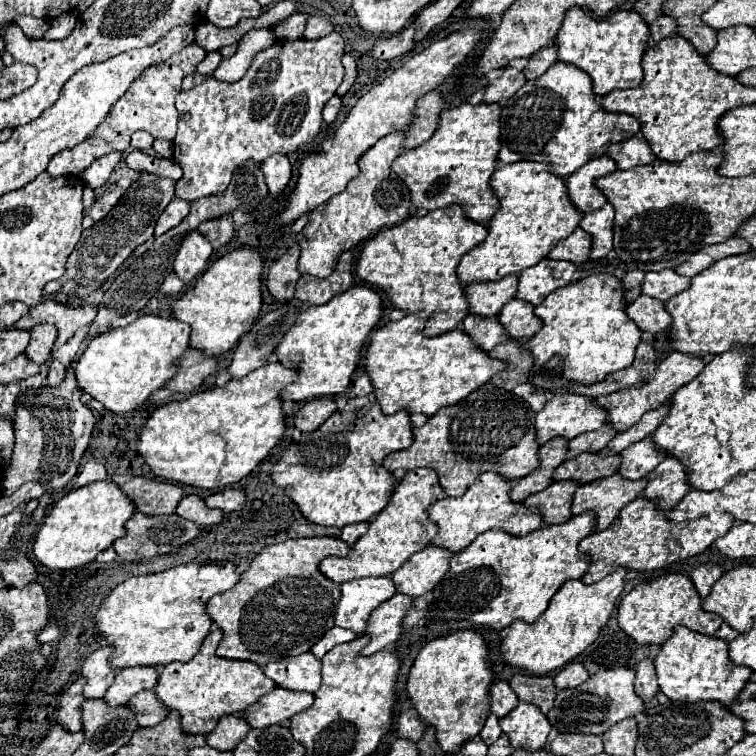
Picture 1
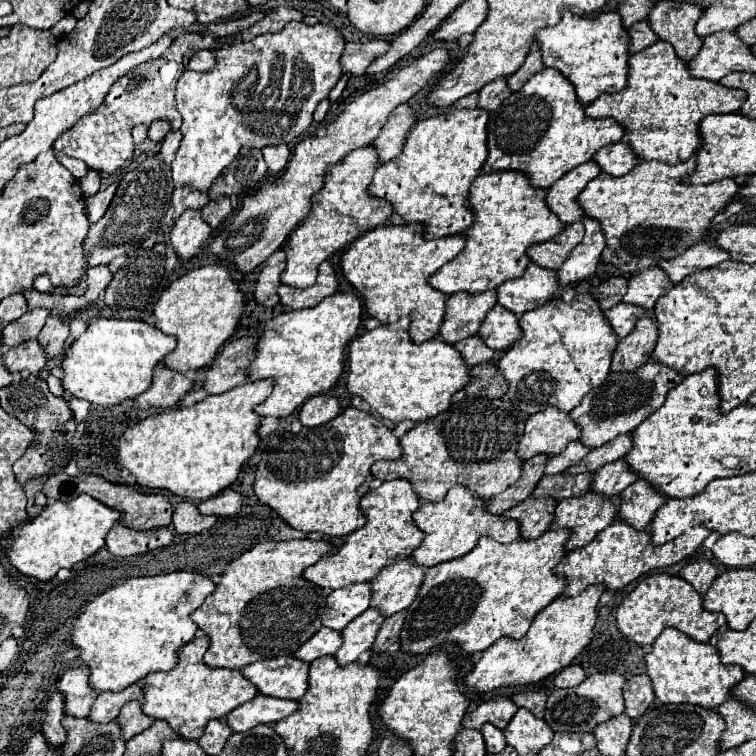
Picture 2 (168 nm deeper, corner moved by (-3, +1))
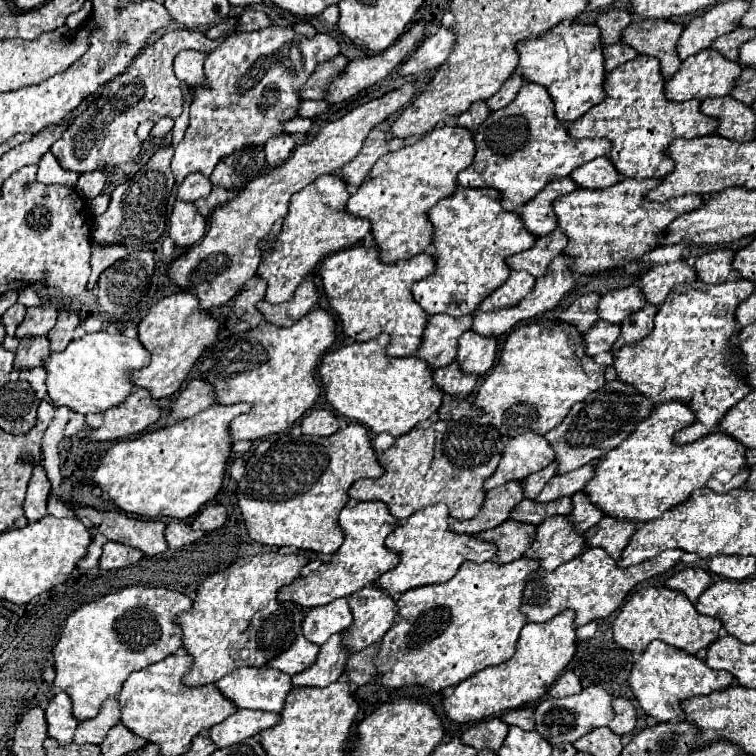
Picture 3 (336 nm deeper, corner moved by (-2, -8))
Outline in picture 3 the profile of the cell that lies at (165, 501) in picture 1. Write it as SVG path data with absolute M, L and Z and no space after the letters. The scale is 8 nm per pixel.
M73 508L77 516L87 516L91 524L107 538L131 548L141 550L145 556L155 556L167 550L163 536L165 524L157 520L139 520L123 512L97 512L93 508Z

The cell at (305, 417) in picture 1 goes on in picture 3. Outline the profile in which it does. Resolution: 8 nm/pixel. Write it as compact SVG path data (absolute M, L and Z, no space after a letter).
M313 410L307 414L301 422L303 434L315 434L315 436L331 436L339 430L339 422L333 412L329 410Z

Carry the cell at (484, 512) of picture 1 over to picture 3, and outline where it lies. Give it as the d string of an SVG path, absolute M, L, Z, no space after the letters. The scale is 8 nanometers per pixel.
M445 504L421 508L413 516L409 516L407 522L401 522L385 538L385 548L399 556L399 564L389 572L381 574L373 584L397 600L409 588L441 584L445 580L451 580L457 568L467 560L481 564L495 558L495 546L491 542L481 542L469 534L455 534L449 530L449 522L451 518Z

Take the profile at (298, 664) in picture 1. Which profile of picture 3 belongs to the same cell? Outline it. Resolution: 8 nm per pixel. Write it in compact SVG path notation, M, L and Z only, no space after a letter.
M241 666L215 686L237 708L279 712L291 690L291 676L265 666Z

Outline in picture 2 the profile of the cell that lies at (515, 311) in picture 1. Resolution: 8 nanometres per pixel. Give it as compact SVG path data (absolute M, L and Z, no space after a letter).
M494 305L494 309L486 315L478 335L488 347L498 351L514 345L514 341L522 337L522 327L518 325L518 317L514 313L502 309L502 305Z

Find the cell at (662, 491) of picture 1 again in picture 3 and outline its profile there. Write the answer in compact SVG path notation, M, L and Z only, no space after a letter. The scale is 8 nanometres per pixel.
M601 518L593 528L589 528L583 538L587 548L603 548L615 560L619 558L621 550L629 544L631 534L635 532L635 524L615 518Z

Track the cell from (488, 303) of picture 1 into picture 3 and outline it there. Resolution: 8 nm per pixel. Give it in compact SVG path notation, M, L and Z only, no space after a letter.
M445 314L431 316L415 356L425 360L433 370L449 366L457 354L457 340L465 330L471 328L471 322L473 322L471 314L461 318Z

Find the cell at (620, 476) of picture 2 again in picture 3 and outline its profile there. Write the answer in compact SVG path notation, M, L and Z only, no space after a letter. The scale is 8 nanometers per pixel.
M577 492L573 496L573 512L569 514L569 522L573 522L573 526L579 534L583 534L591 526L595 526L601 518L603 518L603 512L597 510L583 492Z

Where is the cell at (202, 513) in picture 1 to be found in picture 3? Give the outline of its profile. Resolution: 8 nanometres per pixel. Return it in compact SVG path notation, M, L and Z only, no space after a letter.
M173 520L171 524L167 524L165 528L165 540L169 544L169 548L181 548L185 544L193 544L203 536L203 530L191 530L189 524Z

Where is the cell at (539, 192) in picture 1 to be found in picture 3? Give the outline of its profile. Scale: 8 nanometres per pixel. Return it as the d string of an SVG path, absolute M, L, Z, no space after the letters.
M457 188L455 194L441 200L437 208L429 212L429 222L433 222L435 234L433 234L433 258L435 258L435 272L423 280L419 280L411 294L415 302L427 312L427 316L433 314L447 314L453 318L471 314L483 298L487 298L493 290L497 290L505 278L509 276L509 266L505 264L505 258L523 250L529 250L535 244L535 236L529 234L523 228L523 222L517 214L505 212L499 204L499 192L491 188Z

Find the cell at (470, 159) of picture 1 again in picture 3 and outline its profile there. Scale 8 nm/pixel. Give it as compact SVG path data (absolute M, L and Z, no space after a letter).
M441 126L417 142L403 146L397 152L381 156L373 174L357 188L357 192L345 204L345 210L357 218L371 222L371 234L379 250L379 260L389 264L403 258L411 258L429 248L433 240L433 226L427 220L427 212L441 198L455 192L457 174L473 162L475 144L469 130L459 126Z

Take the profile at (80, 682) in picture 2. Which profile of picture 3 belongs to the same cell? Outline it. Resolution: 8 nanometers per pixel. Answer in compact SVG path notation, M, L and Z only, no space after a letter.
M55 694L53 700L49 702L47 710L45 710L45 718L47 718L47 736L57 740L59 746L67 746L69 742L73 742L73 734L79 722L75 722L73 714L71 714L71 700L67 694Z

